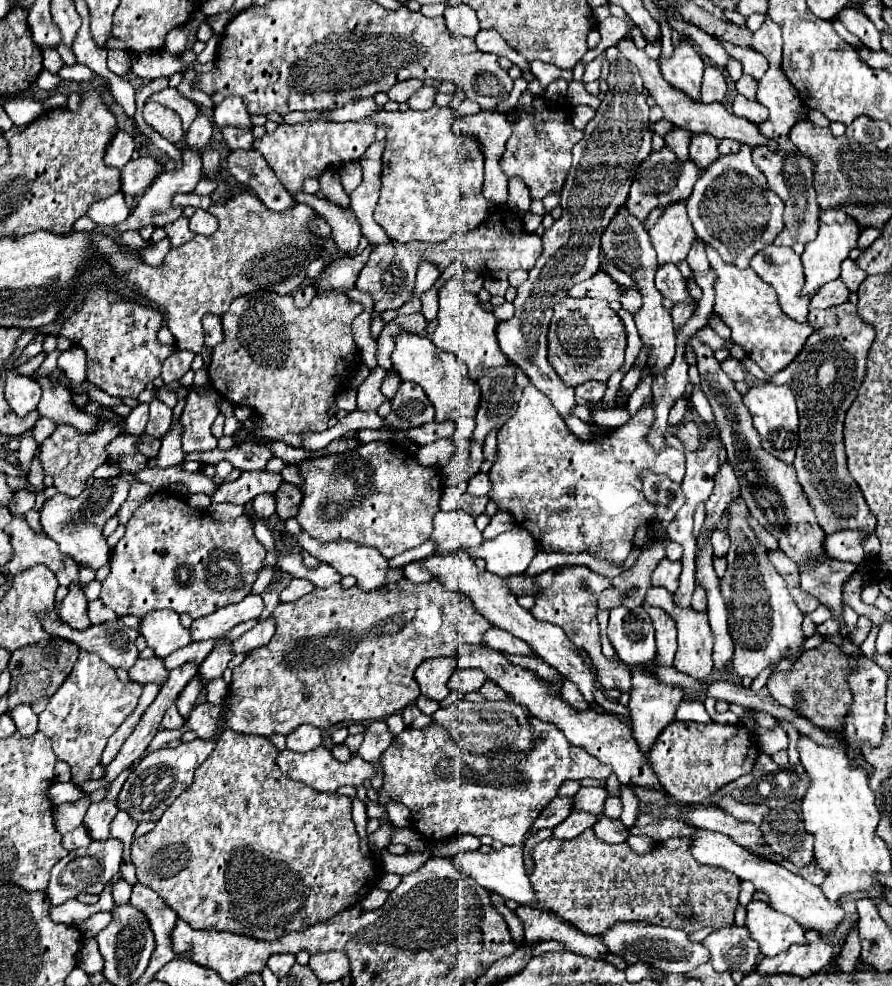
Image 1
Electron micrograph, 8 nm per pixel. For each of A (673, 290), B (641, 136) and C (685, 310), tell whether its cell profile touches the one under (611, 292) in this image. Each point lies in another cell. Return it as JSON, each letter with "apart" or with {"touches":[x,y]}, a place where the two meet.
{"A":"apart","B":{"touches":[581,280]},"C":"apart"}

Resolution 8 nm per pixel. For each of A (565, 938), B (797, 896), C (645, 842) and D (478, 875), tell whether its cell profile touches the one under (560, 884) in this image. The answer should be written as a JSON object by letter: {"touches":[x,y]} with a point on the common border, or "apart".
{"A":{"touches":[566,921]},"B":{"touches":[711,864]},"C":{"touches":[638,852]},"D":{"touches":[531,887]}}

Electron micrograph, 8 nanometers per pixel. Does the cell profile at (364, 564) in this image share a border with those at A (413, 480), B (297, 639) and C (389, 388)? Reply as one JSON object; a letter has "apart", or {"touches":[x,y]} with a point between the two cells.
{"A":{"touches":[347,540]},"B":{"touches":[378,587]},"C":"apart"}

